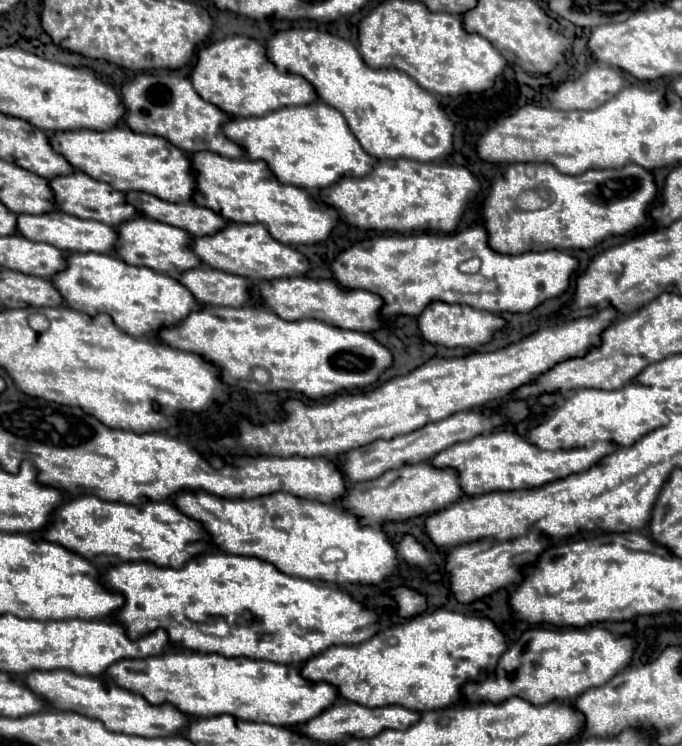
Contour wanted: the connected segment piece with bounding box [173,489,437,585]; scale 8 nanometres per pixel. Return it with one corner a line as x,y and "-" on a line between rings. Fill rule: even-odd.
179,491
173,497
175,507
181,513
187,513
187,517
195,517
203,525
203,529
209,533
215,547
219,547
225,553
239,553
247,557
259,557
263,561
271,561
281,573
287,573
291,577
303,577
303,579
319,579
327,583
369,583
377,585
385,577
393,575
397,565
405,561
407,565
419,565
429,571
431,579
437,579
433,567
431,567
431,555
429,551
415,541
413,537
403,537
397,549
387,541
385,533
379,527
361,527
357,523
357,517
347,513
345,509
337,505
323,505
319,501
307,501
303,497
295,497
291,493
269,493
255,499
223,499
217,495
211,495
207,491
-
329,547
339,547
345,551
345,559
337,563
323,563
321,555

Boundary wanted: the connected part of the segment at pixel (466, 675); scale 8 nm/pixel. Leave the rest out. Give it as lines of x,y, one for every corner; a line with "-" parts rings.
437,609
433,613
421,613
401,625
387,627
373,635
369,641
359,645
329,647
327,651
311,657
303,663
301,675
309,681
325,681
333,685
341,699
359,703
363,707
385,707
401,705
411,711
431,711
441,709
461,701
461,685
465,681
477,681
491,669
495,669
501,653
507,649
503,633
489,621
481,617
467,617
463,613

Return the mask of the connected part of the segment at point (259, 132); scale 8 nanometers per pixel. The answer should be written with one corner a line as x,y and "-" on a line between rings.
319,99
309,105
283,107
263,117
231,117
221,125
221,131
229,141
243,147
247,159
265,161
285,185
323,189
345,175
365,177
375,167
375,157
363,151
343,115

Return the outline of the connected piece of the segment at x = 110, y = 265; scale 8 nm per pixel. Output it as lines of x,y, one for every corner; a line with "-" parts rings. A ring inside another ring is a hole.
69,253
65,269
51,277
51,283
63,295
65,305
79,309
89,317
107,313
119,329
133,337
155,337
165,325
175,325
197,309
195,297
173,277
147,267
133,267
103,253

